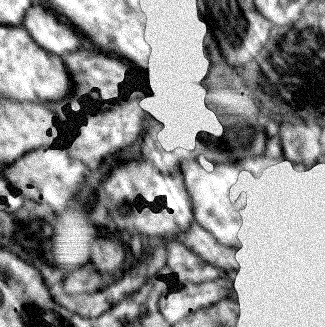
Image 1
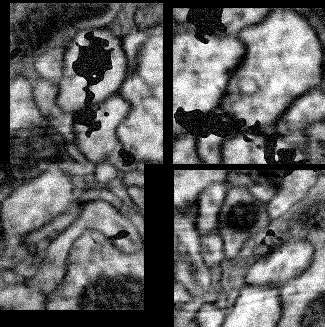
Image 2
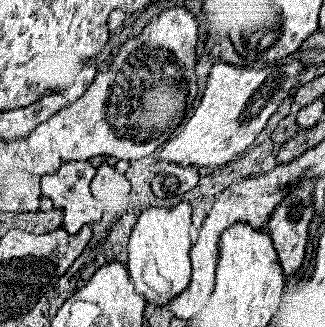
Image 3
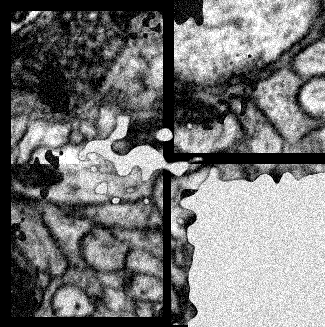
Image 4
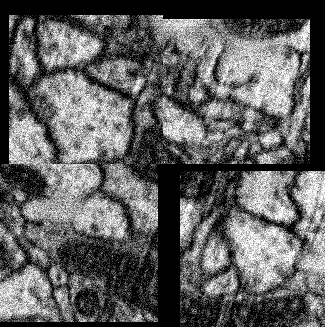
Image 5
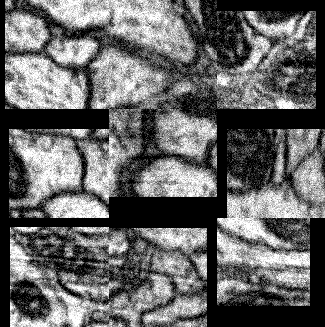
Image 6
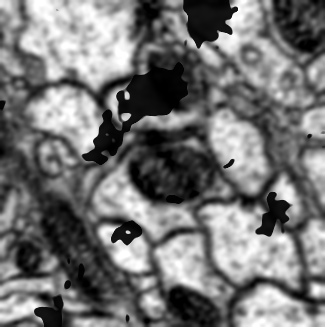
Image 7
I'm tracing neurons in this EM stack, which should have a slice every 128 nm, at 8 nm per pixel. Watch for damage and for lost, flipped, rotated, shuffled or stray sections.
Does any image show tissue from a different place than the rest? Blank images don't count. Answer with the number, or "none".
3

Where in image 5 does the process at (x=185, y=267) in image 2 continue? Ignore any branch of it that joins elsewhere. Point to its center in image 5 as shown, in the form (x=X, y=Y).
(x=29, y=293)

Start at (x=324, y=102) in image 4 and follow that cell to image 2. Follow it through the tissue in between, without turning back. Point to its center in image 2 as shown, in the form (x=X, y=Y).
(x=284, y=55)

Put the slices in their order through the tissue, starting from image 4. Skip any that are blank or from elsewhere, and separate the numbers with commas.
4, 1, 6, 7, 5, 2

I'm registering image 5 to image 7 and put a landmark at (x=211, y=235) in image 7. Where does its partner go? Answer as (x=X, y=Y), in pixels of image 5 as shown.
(x=89, y=146)

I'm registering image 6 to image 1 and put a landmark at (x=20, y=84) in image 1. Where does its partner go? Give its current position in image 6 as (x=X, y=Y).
(x=35, y=92)

